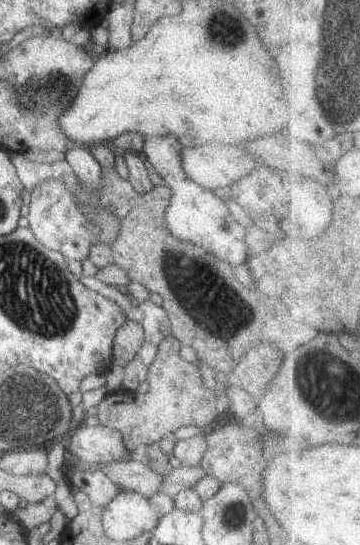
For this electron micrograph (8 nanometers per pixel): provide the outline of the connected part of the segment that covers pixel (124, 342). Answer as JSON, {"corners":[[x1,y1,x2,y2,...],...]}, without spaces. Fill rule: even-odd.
{"corners":[[126,321,115,333,112,366,125,368,130,360,138,356,144,342,145,334,142,326,133,321]]}

